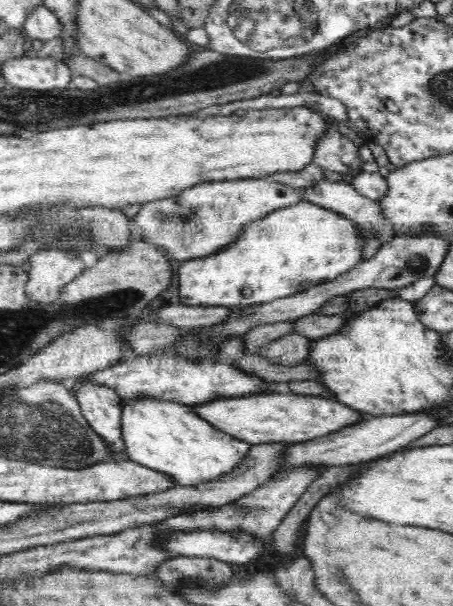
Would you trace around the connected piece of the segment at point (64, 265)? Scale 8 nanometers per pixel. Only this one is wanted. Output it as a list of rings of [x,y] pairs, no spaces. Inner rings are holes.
[[[38,250],[30,256],[30,270],[24,296],[36,304],[55,304],[61,290],[84,270],[83,261],[56,250]]]

